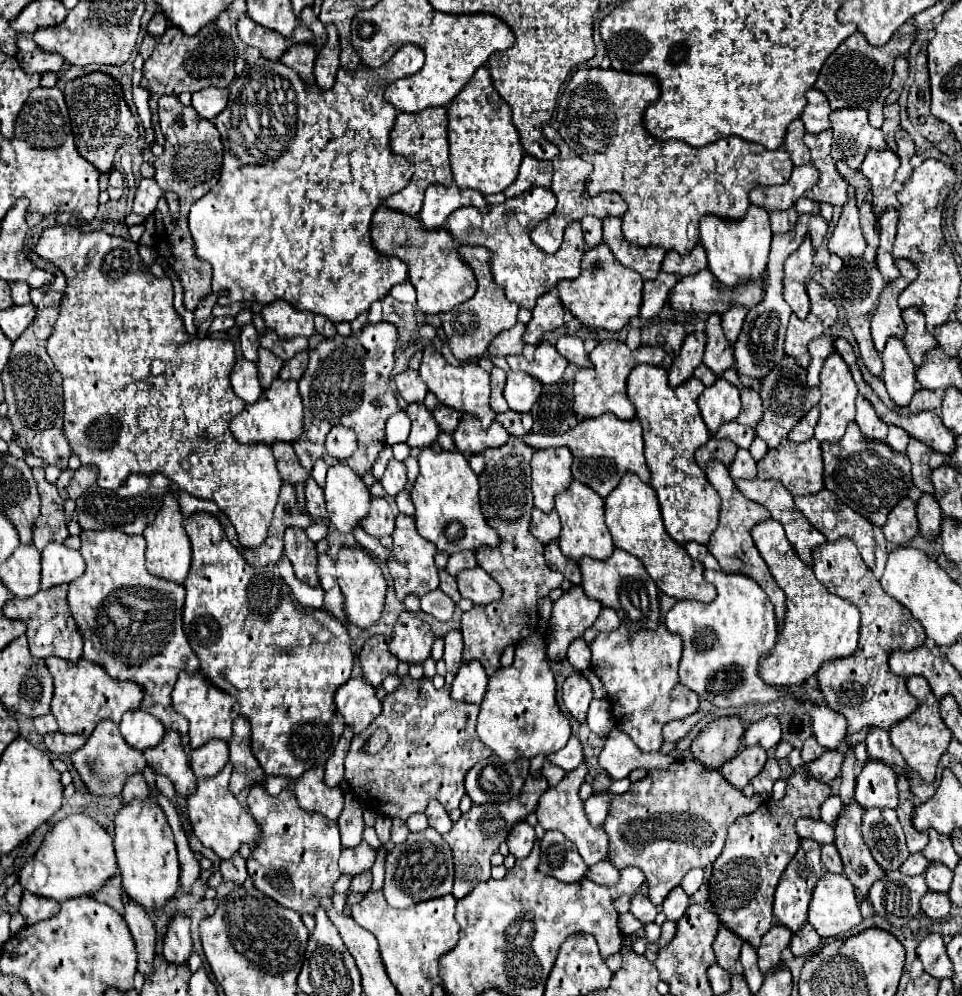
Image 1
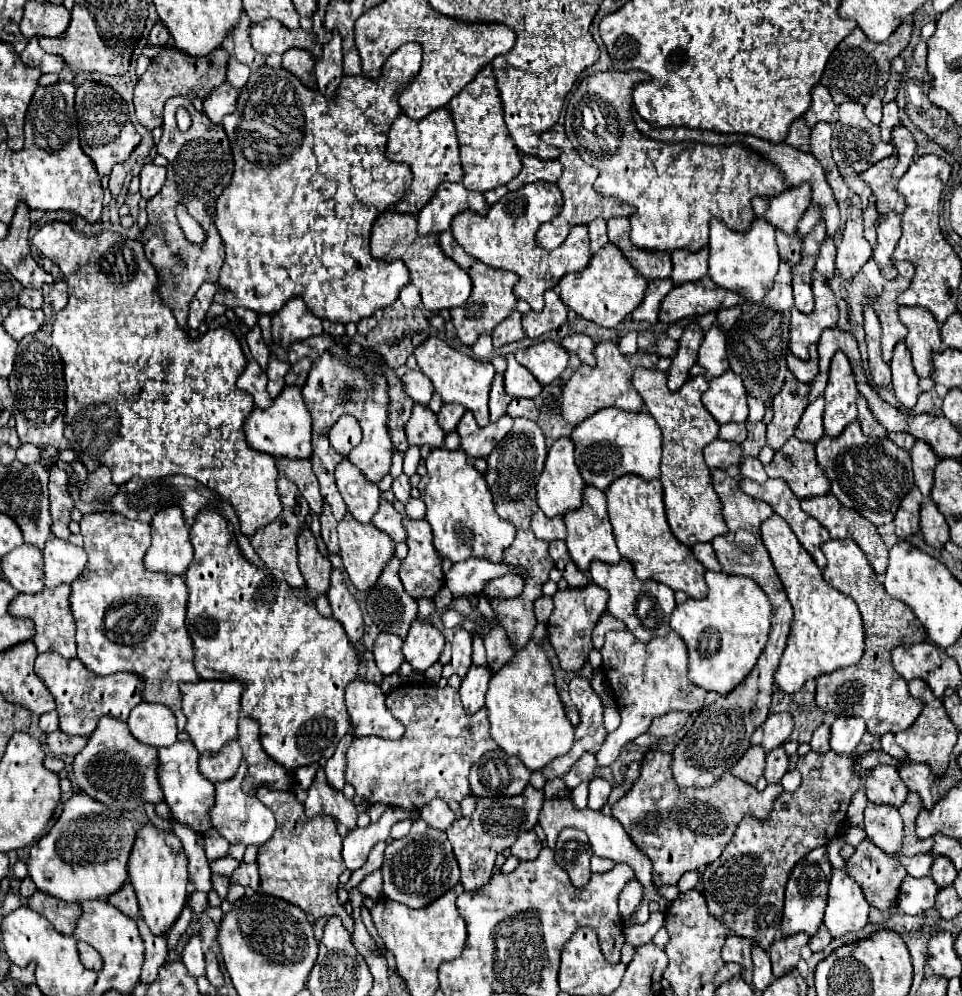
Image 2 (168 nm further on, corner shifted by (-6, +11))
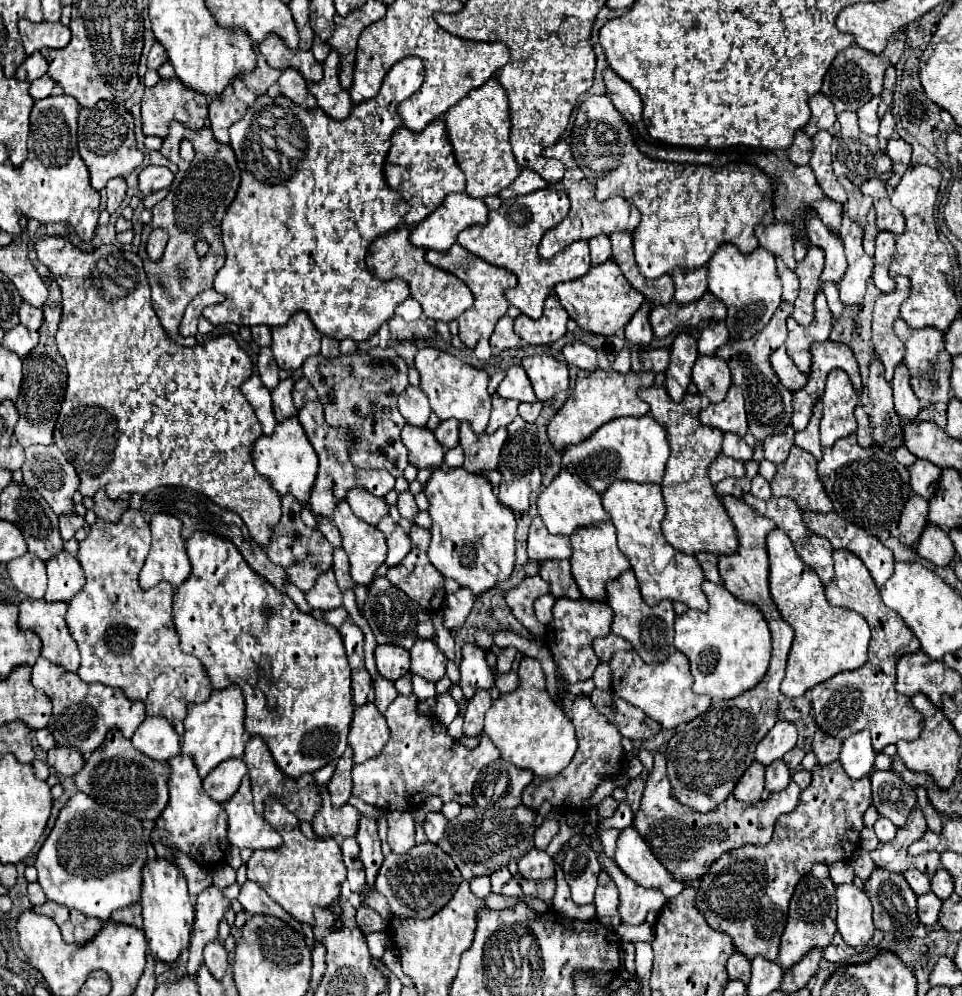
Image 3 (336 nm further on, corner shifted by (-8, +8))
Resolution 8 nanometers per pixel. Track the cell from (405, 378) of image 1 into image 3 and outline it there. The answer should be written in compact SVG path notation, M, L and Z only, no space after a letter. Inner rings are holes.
M415 386L405 388L397 400L397 408L409 426L425 426L431 414L427 396Z

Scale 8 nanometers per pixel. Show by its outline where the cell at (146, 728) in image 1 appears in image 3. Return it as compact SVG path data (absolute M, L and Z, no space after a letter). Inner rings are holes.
M159 716L145 718L143 724L135 730L131 742L141 754L153 760L171 760L171 756L181 752L179 734L167 720Z

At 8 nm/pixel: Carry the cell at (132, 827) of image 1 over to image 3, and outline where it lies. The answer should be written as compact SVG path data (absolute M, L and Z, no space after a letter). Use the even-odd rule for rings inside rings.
M167 860L147 862L143 868L141 906L143 906L143 930L151 954L165 964L177 964L179 954L185 948L189 948L191 926L195 920L195 910L187 894L187 882L183 872L175 864L169 864Z

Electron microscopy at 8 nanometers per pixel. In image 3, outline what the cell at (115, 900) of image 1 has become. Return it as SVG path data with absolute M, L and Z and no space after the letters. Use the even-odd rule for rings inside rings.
M133 904L129 908L117 910L111 914L111 922L119 922L119 924L129 924L135 928L143 928L143 920L141 920L141 904Z

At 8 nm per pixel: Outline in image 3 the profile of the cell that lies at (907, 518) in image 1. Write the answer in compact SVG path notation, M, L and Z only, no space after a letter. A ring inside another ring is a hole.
M911 496L901 512L901 520L899 520L899 530L901 530L901 544L905 546L915 546L921 532L927 526L927 500L919 498L919 496Z

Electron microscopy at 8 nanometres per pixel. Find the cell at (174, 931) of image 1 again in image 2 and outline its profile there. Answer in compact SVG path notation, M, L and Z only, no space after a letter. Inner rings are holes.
M195 933L195 935L189 937L189 941L187 941L185 949L183 949L183 955L181 955L185 967L189 969L189 973L193 977L199 977L199 975L205 973L203 971L205 969L205 961L203 961L203 947L201 945L203 945L201 943L201 935Z

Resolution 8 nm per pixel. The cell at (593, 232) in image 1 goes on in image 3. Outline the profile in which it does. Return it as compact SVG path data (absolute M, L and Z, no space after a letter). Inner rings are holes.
M595 236L589 240L591 266L599 266L611 258L611 240L609 236Z

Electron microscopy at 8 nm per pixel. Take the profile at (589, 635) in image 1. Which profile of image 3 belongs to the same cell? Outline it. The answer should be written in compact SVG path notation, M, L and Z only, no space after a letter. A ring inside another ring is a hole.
M609 634L605 638L597 638L593 642L593 650L595 654L599 656L601 662L609 662L611 656L617 652L617 650L631 650L631 644L627 640L621 640L621 636L615 636L615 634Z

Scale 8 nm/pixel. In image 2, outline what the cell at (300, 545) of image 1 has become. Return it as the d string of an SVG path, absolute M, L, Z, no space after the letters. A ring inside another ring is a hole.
M305 525L299 533L299 569L305 577L309 595L313 597L315 593L327 593L329 589L329 573L331 573L331 563L321 551L317 549L317 541L313 531Z

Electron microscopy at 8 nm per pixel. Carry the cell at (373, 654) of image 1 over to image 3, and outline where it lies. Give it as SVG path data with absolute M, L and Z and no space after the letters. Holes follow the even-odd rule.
M377 646L375 648L377 672L395 682L409 672L409 652L399 646Z

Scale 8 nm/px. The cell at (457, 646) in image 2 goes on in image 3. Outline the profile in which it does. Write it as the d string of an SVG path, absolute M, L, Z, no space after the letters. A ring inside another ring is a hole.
M473 644L463 648L463 662L461 662L461 690L467 700L473 698L477 690L491 690L495 688L495 676L487 666L485 652Z

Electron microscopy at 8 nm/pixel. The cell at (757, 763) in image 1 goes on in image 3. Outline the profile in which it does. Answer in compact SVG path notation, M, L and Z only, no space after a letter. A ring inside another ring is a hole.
M753 762L737 782L733 796L737 796L737 800L745 804L755 804L761 800L763 784L765 784L765 766L759 762Z

